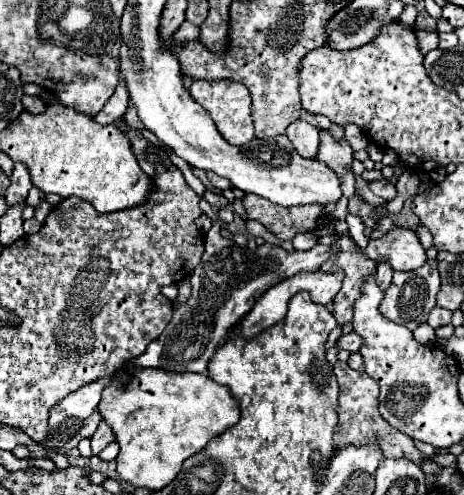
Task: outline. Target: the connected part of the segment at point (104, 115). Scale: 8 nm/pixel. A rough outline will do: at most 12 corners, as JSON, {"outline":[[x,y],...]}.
{"outline":[[124,83],[114,89],[94,119],[102,125],[114,123],[128,107]]}

